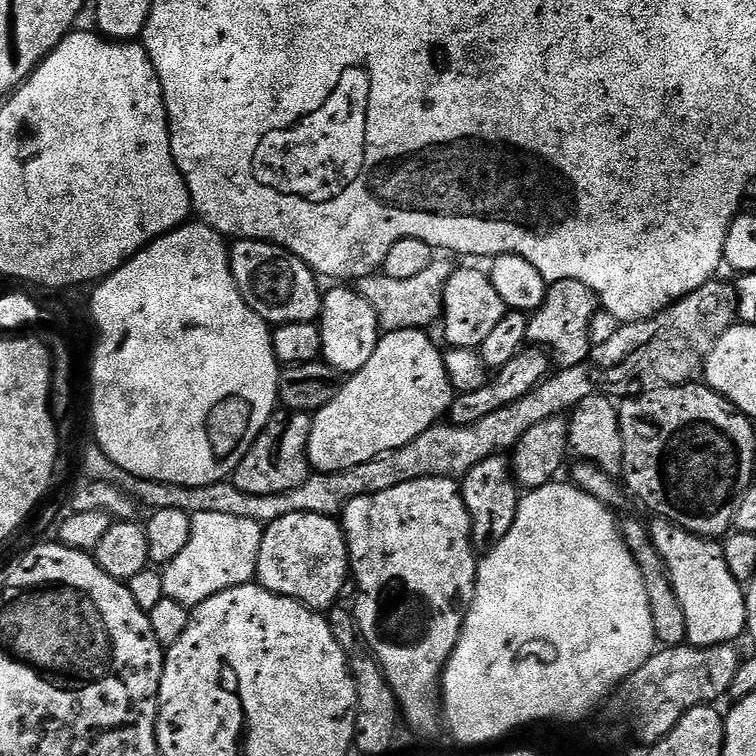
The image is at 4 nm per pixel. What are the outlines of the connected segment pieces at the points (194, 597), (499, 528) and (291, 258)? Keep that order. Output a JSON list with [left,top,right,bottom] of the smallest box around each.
[[163,514,264,610],[460,455,522,550],[228,240,322,326]]

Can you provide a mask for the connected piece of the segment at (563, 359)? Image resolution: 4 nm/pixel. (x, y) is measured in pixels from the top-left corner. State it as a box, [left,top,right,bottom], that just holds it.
[527,280,598,369]

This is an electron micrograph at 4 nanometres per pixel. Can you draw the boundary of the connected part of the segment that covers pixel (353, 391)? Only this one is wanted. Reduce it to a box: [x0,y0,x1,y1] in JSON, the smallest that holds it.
[306,328,454,472]

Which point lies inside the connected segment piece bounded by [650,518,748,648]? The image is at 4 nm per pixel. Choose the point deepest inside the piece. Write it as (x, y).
(712, 600)

